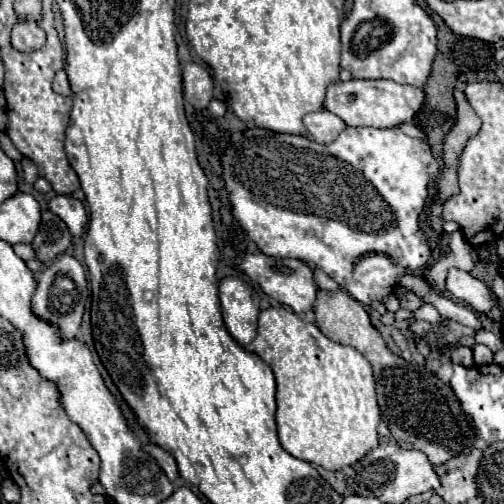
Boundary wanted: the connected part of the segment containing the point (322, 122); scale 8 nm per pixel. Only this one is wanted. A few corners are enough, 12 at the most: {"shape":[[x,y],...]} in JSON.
{"shape":[[330,111],[306,115],[316,143],[332,143],[346,123]]}

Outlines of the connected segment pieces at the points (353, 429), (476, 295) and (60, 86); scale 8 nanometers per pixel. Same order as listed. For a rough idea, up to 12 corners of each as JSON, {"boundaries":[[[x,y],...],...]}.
{"boundaries":[[[288,309],[248,351],[276,377],[276,427],[328,471],[378,445],[372,367]],[[450,269],[446,287],[478,313],[498,305],[494,293],[466,271]],[[64,69],[56,73],[52,89],[58,95],[70,95],[70,83]]]}

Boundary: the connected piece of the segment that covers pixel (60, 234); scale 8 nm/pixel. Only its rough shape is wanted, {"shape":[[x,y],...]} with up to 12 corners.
{"shape":[[44,211],[32,241],[40,261],[62,255],[72,243],[66,223]]}

